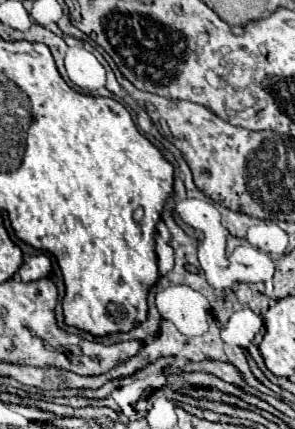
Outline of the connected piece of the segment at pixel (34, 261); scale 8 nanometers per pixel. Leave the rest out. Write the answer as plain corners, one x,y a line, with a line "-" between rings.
40,253
40,255
28,257
28,259
22,263
18,275
20,275
22,281
36,281
36,279
46,277
48,271
50,271
50,259

